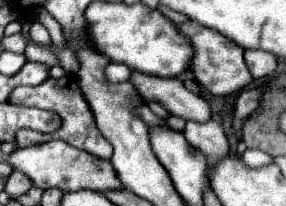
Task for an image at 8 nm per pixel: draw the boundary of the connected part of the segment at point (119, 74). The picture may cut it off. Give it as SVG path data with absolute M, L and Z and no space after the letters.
M112 64L112 82L126 82L130 78L130 68L124 64Z

